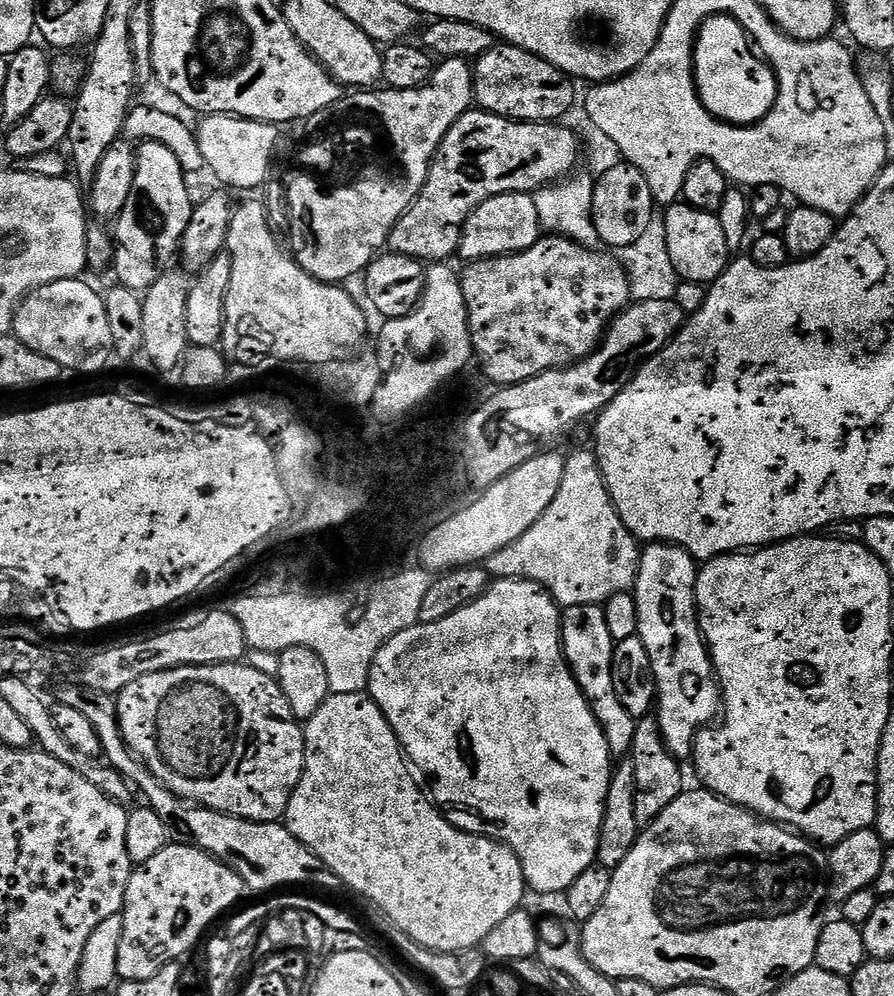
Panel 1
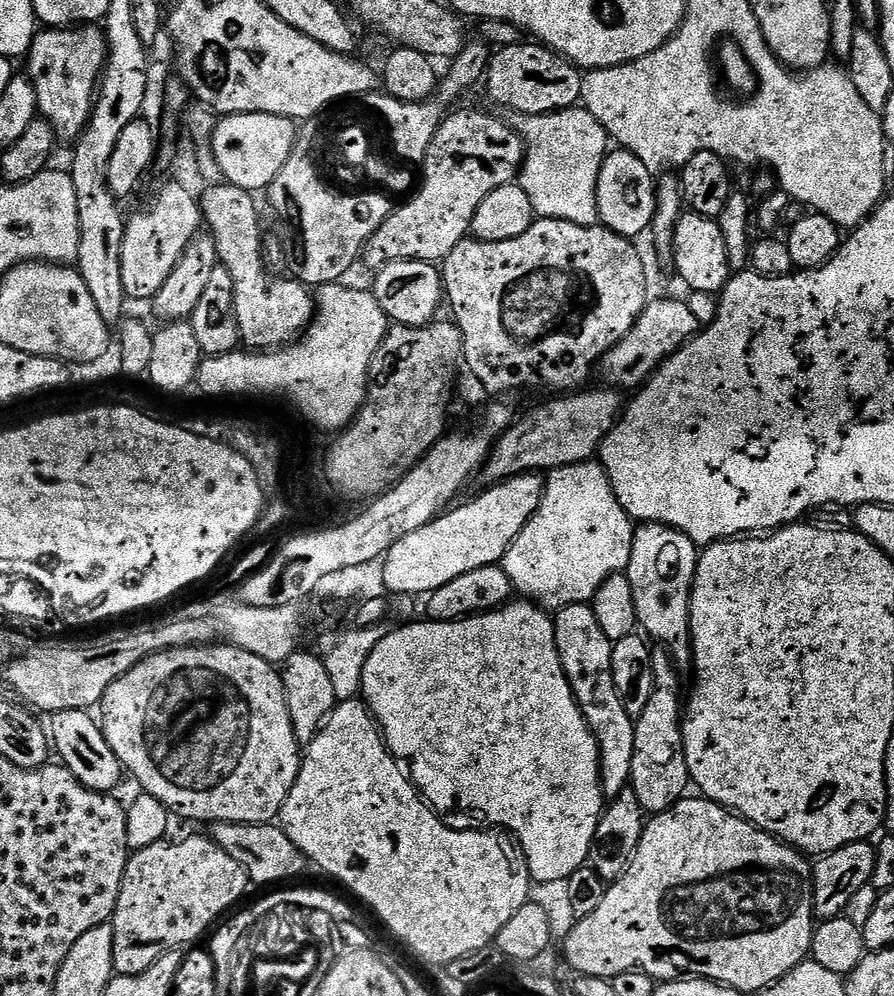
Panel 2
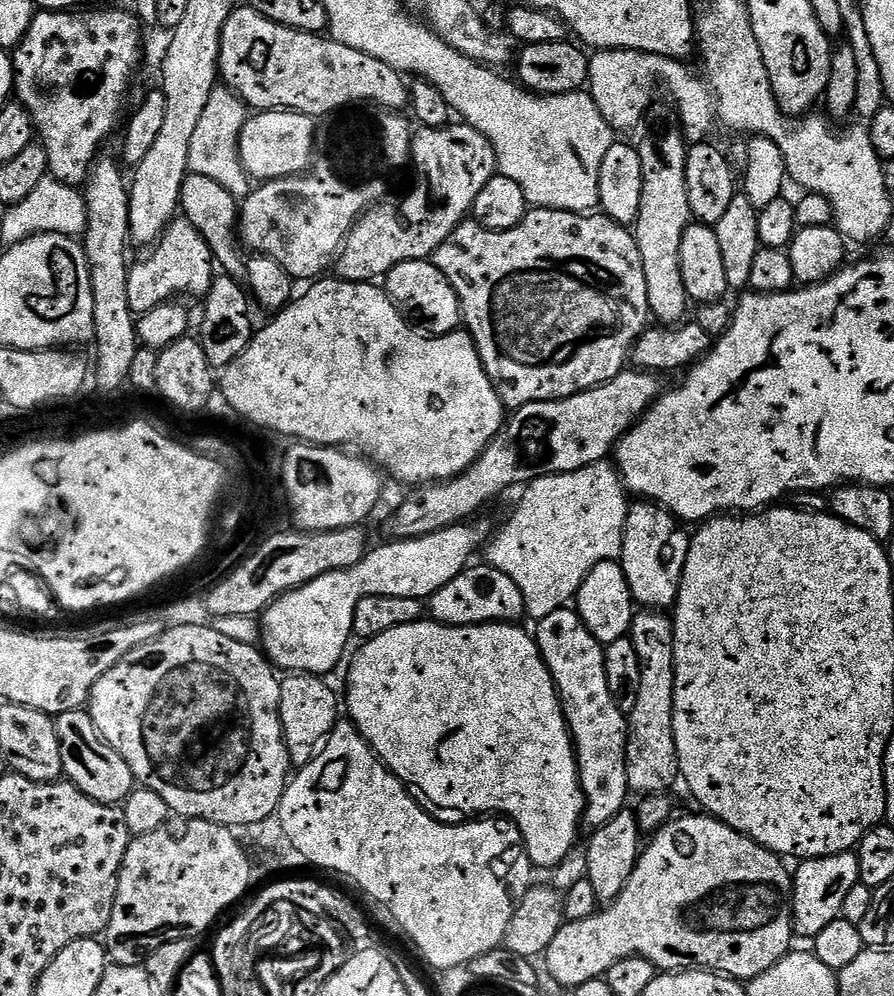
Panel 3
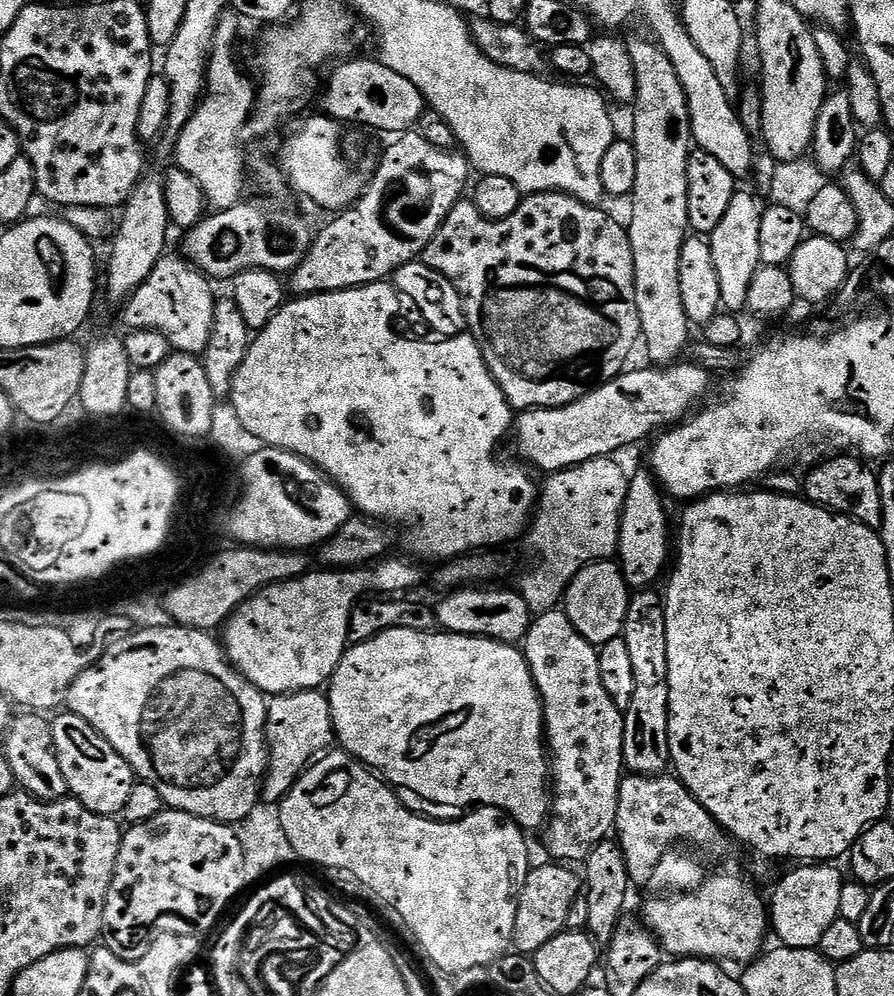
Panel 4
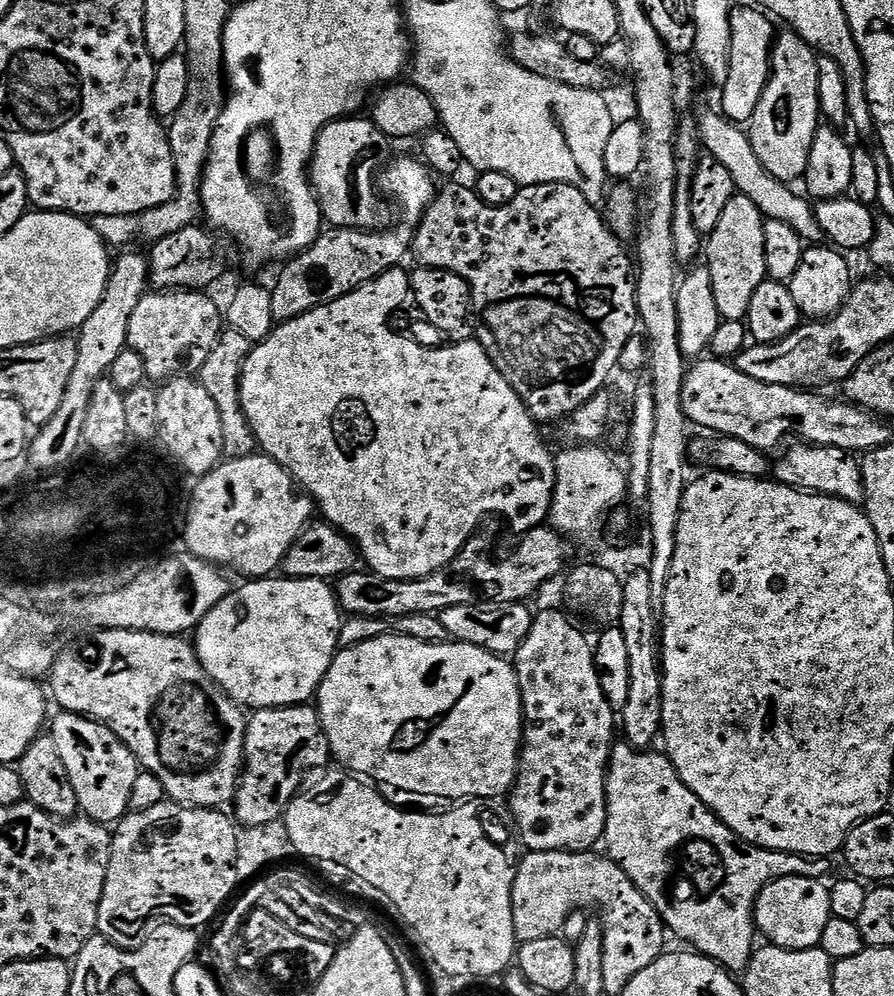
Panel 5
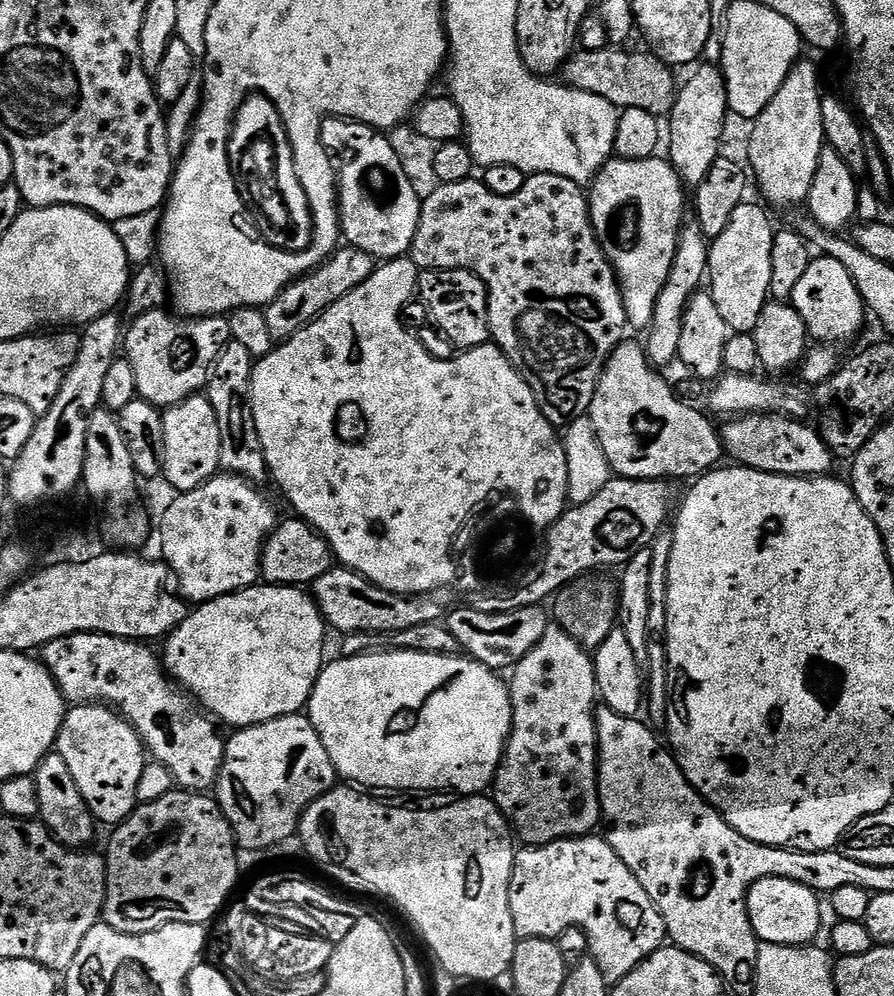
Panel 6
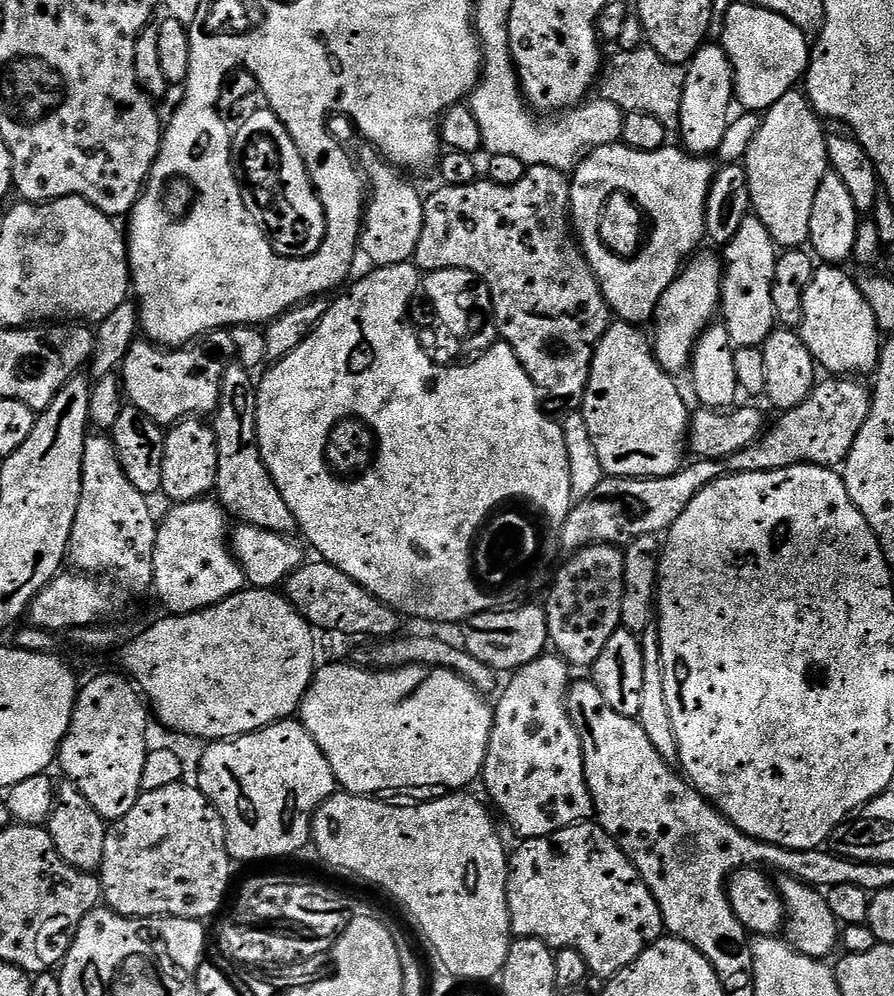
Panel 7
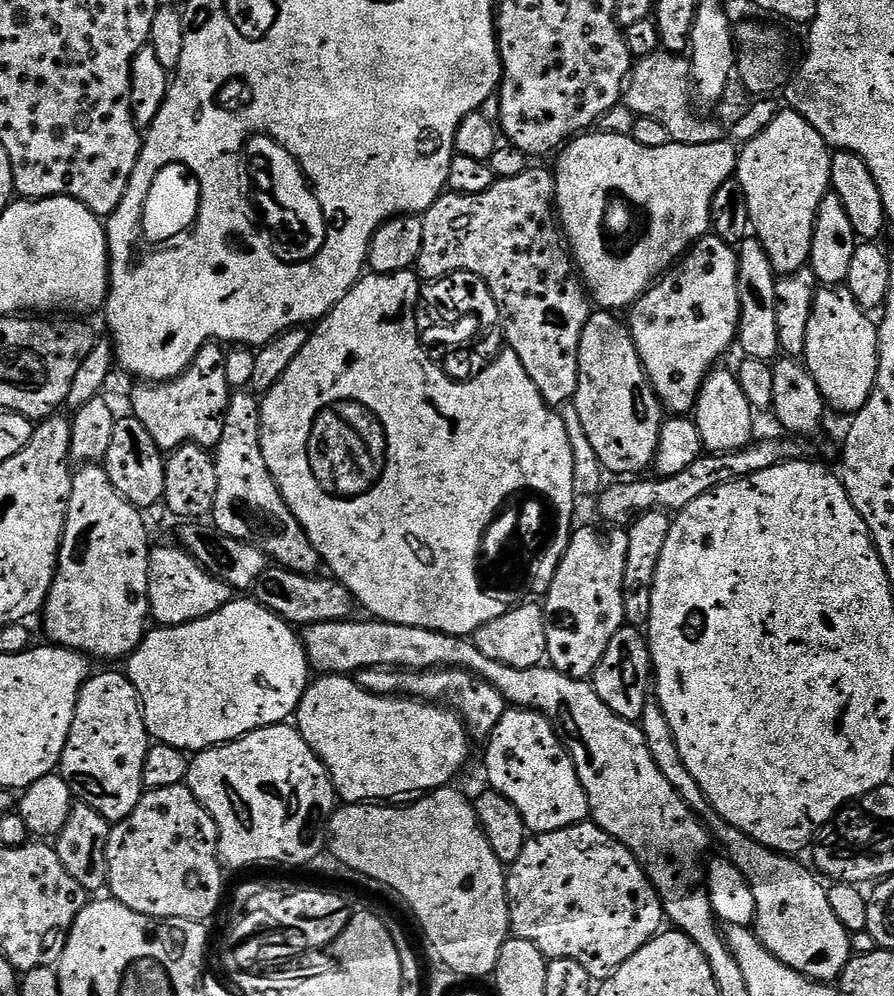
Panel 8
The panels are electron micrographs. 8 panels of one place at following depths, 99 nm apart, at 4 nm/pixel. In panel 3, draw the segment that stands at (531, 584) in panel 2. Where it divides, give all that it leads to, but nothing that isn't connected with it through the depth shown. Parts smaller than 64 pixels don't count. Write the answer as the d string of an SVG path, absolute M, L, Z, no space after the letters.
M608 462L582 466L557 476L539 476L521 492L524 493L520 496L520 505L501 526L500 533L488 544L486 563L491 568L502 570L502 574L514 581L514 586L518 586L522 594L525 613L529 617L533 616L533 621L539 622L546 618L546 614L554 614L554 610L571 605L586 581L586 576L599 563L619 561L630 496L620 473Z

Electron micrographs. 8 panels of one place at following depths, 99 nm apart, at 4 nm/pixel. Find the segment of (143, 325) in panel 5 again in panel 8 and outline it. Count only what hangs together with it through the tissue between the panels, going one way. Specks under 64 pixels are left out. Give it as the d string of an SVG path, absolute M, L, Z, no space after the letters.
M219 343L205 344L182 375L173 380L137 383L132 392L131 415L137 416L142 426L146 426L161 452L171 454L184 444L199 444L212 450L219 444L230 395L226 358L227 351Z

